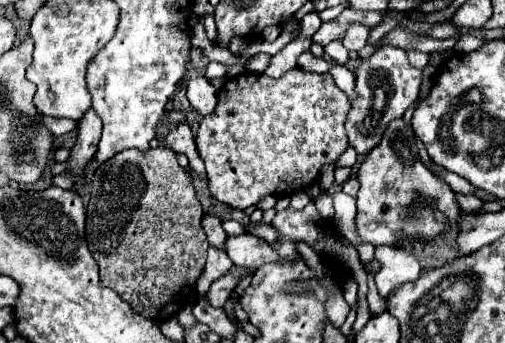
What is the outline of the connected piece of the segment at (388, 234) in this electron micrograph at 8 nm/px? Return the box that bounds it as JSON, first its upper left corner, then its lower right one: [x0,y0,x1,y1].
[355,119,461,247]

